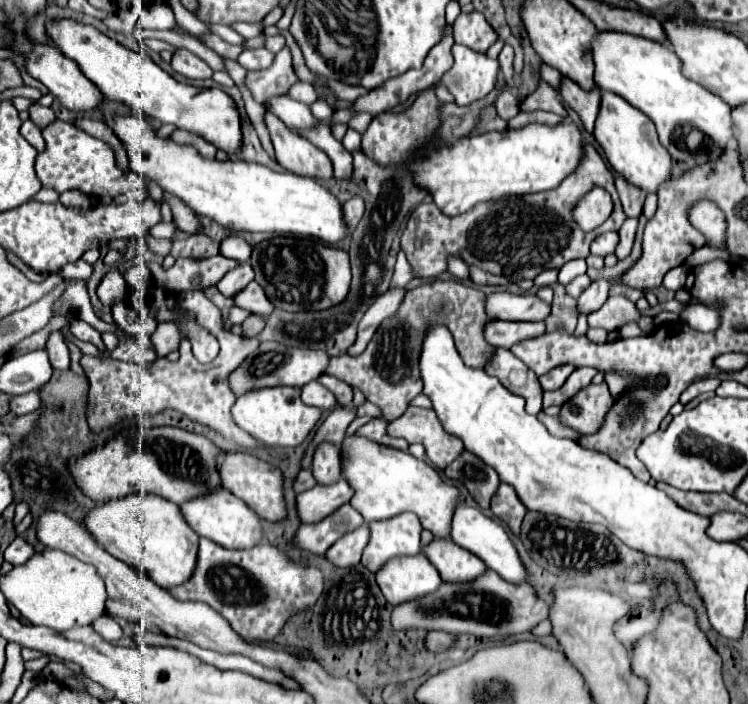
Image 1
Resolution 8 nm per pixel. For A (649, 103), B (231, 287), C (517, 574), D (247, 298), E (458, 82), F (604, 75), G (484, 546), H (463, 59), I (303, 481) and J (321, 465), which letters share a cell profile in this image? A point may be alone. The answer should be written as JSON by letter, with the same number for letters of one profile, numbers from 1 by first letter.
{"A":1,"B":2,"C":3,"D":4,"E":5,"F":1,"G":3,"H":5,"I":6,"J":7}

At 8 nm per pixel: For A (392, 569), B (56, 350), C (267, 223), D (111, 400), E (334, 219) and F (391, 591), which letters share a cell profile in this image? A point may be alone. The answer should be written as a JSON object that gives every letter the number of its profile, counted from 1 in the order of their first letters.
{"A":1,"B":2,"C":3,"D":4,"E":3,"F":1}

